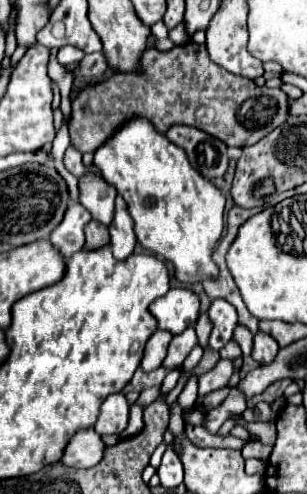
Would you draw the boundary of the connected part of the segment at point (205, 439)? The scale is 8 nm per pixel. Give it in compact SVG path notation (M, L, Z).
M187 425L185 429L187 437L191 441L195 441L195 445L199 447L229 447L229 449L243 449L245 443L249 441L257 441L255 435L249 435L247 439L239 439L235 435L217 435L217 433L209 433L205 427L193 427L193 425Z

